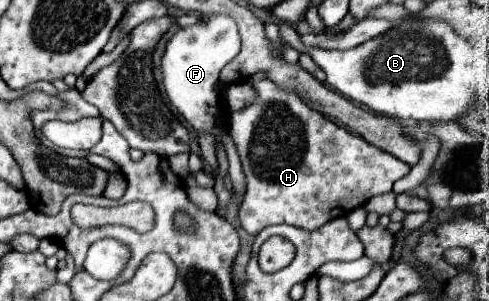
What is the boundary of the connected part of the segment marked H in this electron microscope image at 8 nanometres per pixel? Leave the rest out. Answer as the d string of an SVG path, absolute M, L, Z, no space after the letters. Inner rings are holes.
M270 79L254 81L252 87L256 93L254 101L248 107L230 113L228 121L228 131L236 143L246 177L246 193L240 203L240 225L246 233L258 235L264 227L278 223L310 231L318 229L330 219L348 215L352 209L362 207L370 197L392 191L392 185L408 175L410 167L404 161L380 151L360 135L334 125L324 115L310 109L302 99L298 99L298 95L282 89Z

